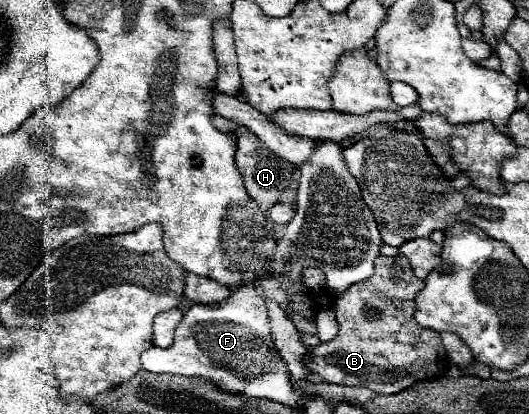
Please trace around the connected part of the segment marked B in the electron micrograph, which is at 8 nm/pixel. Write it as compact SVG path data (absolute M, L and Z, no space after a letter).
M379 255L375 259L375 273L371 279L359 281L353 287L349 287L343 295L333 299L333 311L337 315L339 323L339 335L329 343L319 343L309 351L309 357L303 359L303 365L307 371L317 373L327 383L337 385L357 385L367 387L381 395L391 395L409 389L413 383L423 379L439 379L443 377L451 363L445 355L445 347L441 343L441 337L437 331L419 327L415 321L415 295L425 287L423 281L419 281L409 265L409 259L403 255L395 257L383 257Z

